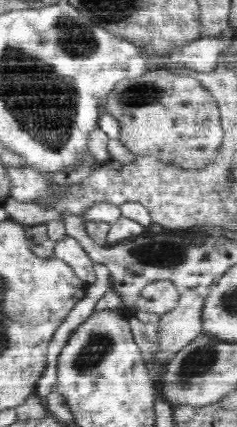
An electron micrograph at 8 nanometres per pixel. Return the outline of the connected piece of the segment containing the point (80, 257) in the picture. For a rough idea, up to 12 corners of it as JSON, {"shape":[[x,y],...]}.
{"shape":[[72,235],[50,242],[86,285],[96,284],[94,259]]}

